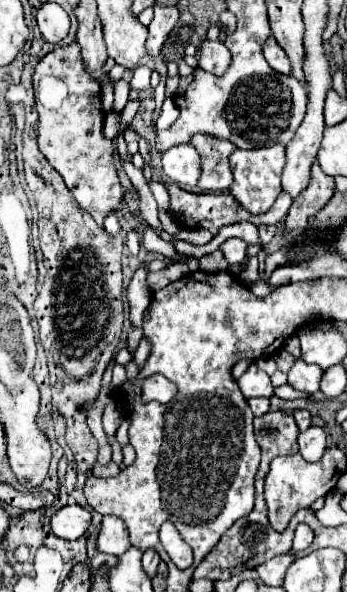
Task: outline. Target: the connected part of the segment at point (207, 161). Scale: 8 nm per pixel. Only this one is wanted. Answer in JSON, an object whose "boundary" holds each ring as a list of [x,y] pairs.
{"boundary":[[[194,135],[192,147],[196,147],[196,151],[200,153],[200,165],[202,165],[198,187],[202,191],[228,191],[228,187],[232,185],[232,171],[228,165],[228,157],[236,147],[228,141],[208,139],[204,135]]]}

